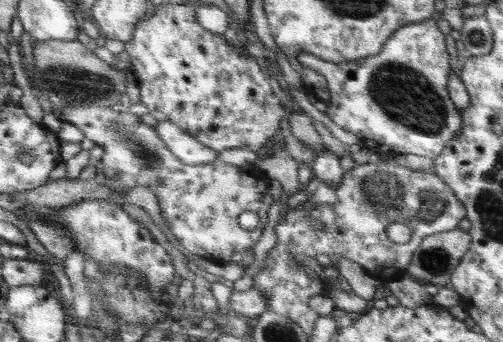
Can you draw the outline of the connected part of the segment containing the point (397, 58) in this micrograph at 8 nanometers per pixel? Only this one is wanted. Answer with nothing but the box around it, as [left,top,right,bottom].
[299,19,464,159]

